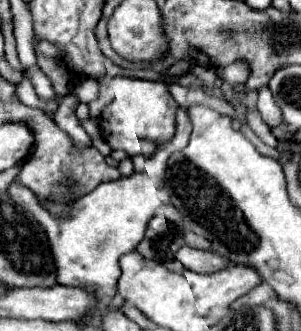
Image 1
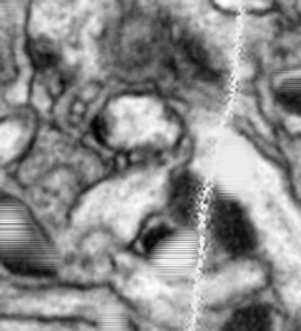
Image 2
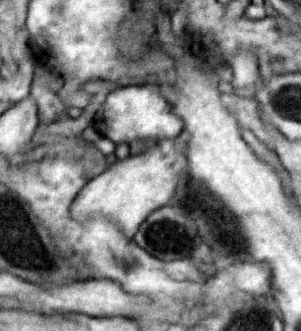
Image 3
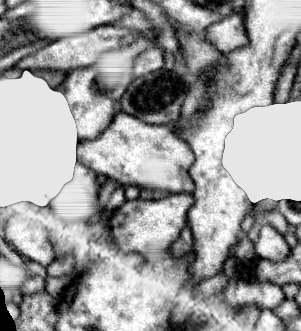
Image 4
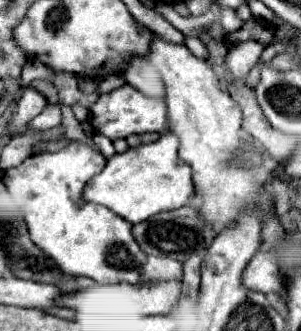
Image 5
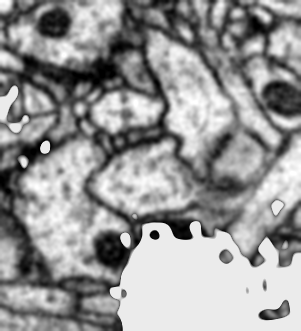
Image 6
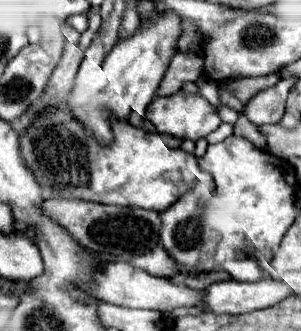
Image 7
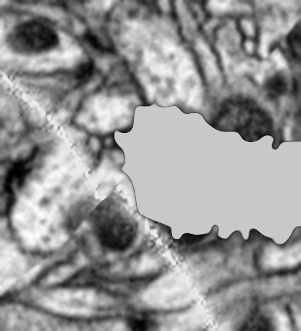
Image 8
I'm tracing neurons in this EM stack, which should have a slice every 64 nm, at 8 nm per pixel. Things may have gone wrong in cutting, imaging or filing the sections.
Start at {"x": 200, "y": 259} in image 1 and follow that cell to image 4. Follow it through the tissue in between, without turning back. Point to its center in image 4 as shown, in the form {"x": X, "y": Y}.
{"x": 152, "y": 58}

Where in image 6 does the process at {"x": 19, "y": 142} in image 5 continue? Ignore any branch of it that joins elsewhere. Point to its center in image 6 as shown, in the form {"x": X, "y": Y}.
{"x": 10, "y": 159}

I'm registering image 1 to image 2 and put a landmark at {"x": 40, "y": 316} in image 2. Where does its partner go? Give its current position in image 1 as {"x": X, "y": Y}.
{"x": 45, "y": 318}

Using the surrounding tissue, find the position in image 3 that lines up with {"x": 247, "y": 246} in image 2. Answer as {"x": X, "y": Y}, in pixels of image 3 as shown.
{"x": 246, "y": 252}

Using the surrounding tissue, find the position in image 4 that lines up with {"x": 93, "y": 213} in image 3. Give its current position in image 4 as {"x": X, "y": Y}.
{"x": 87, "y": 137}

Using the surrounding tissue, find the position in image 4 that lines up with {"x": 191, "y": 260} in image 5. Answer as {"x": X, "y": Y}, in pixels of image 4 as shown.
{"x": 169, "y": 66}

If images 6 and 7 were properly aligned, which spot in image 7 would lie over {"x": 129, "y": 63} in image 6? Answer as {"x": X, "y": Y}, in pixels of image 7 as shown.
{"x": 178, "y": 71}

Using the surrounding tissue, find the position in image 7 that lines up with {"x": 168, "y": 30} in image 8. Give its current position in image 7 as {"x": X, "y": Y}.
{"x": 128, "y": 33}

